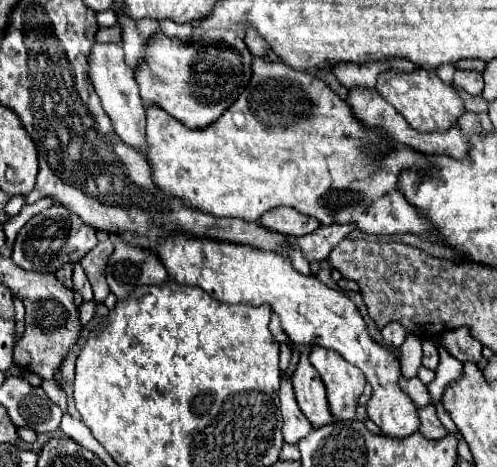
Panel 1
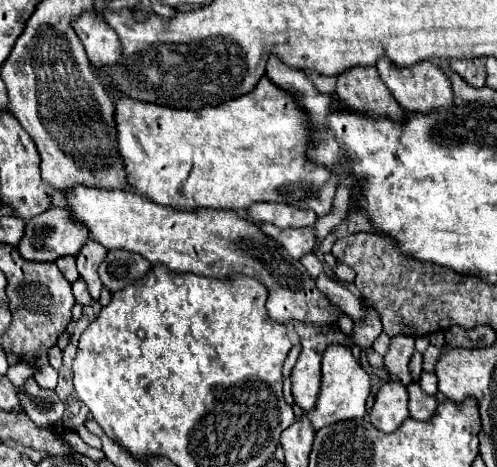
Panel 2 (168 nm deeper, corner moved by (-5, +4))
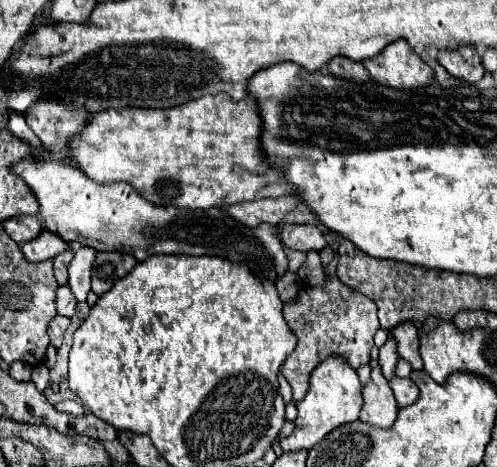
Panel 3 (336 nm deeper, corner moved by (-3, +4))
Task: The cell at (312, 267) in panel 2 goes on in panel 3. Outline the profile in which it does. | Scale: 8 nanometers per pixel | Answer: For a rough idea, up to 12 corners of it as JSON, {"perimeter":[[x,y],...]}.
{"perimeter":[[288,250],[288,272],[298,272],[298,268],[306,260],[306,254]]}

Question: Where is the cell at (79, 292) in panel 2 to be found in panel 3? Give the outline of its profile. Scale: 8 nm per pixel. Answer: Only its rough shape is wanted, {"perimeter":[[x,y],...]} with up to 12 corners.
{"perimeter":[[68,286],[56,290],[56,312],[72,316],[76,300]]}

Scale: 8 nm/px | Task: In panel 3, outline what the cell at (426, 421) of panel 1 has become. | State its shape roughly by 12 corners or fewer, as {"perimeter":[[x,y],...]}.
{"perimeter":[[410,378],[388,380],[398,406],[418,398],[418,388]]}

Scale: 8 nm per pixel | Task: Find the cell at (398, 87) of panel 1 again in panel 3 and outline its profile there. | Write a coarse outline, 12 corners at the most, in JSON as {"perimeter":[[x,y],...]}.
{"perimeter":[[404,38],[362,64],[374,82],[426,86],[432,68]]}

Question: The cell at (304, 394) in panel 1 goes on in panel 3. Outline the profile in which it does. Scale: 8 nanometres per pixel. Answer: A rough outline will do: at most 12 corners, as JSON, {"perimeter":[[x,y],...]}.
{"perimeter":[[326,276],[284,304],[294,400],[328,356],[370,362],[376,304]]}

